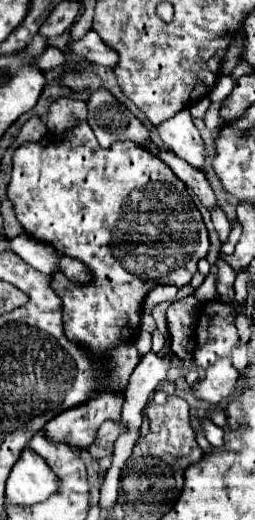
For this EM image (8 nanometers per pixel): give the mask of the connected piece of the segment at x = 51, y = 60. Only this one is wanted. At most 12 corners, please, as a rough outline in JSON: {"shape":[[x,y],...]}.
{"shape":[[47,47],[37,67],[49,71],[65,65],[65,53],[57,47]]}

